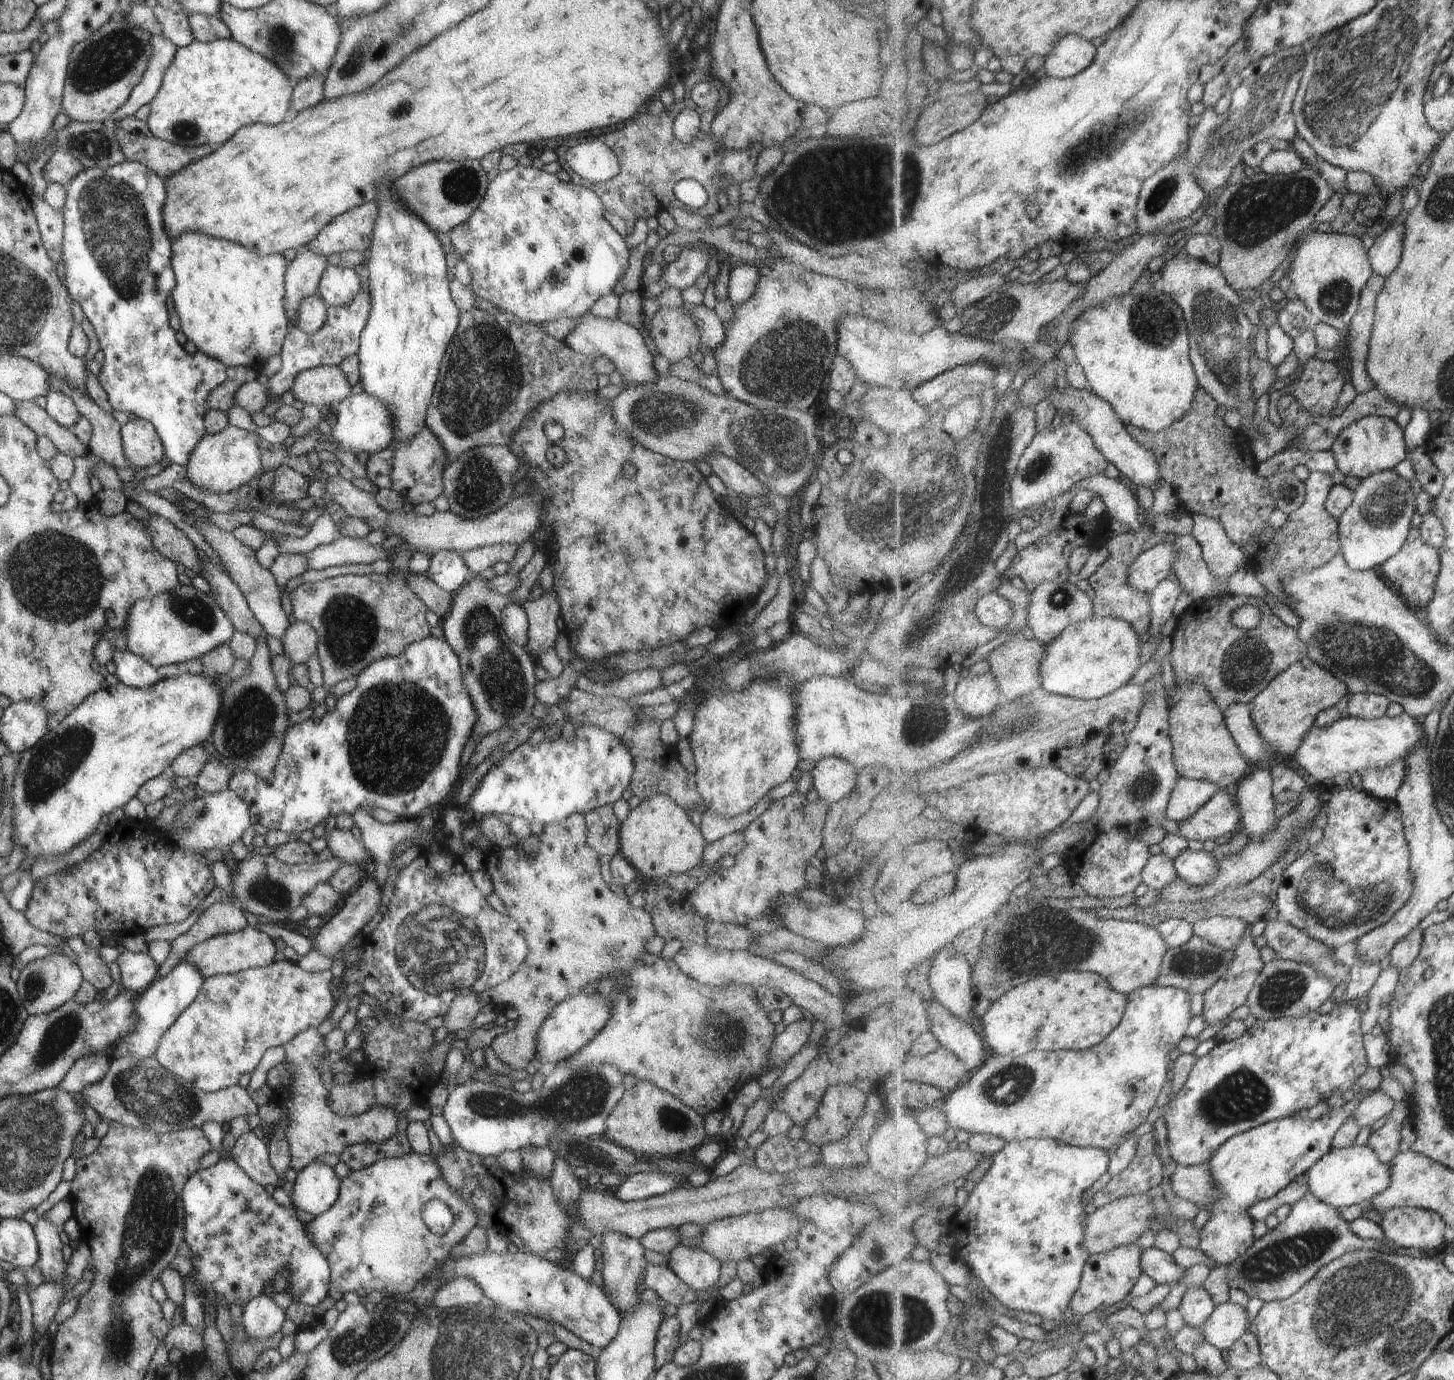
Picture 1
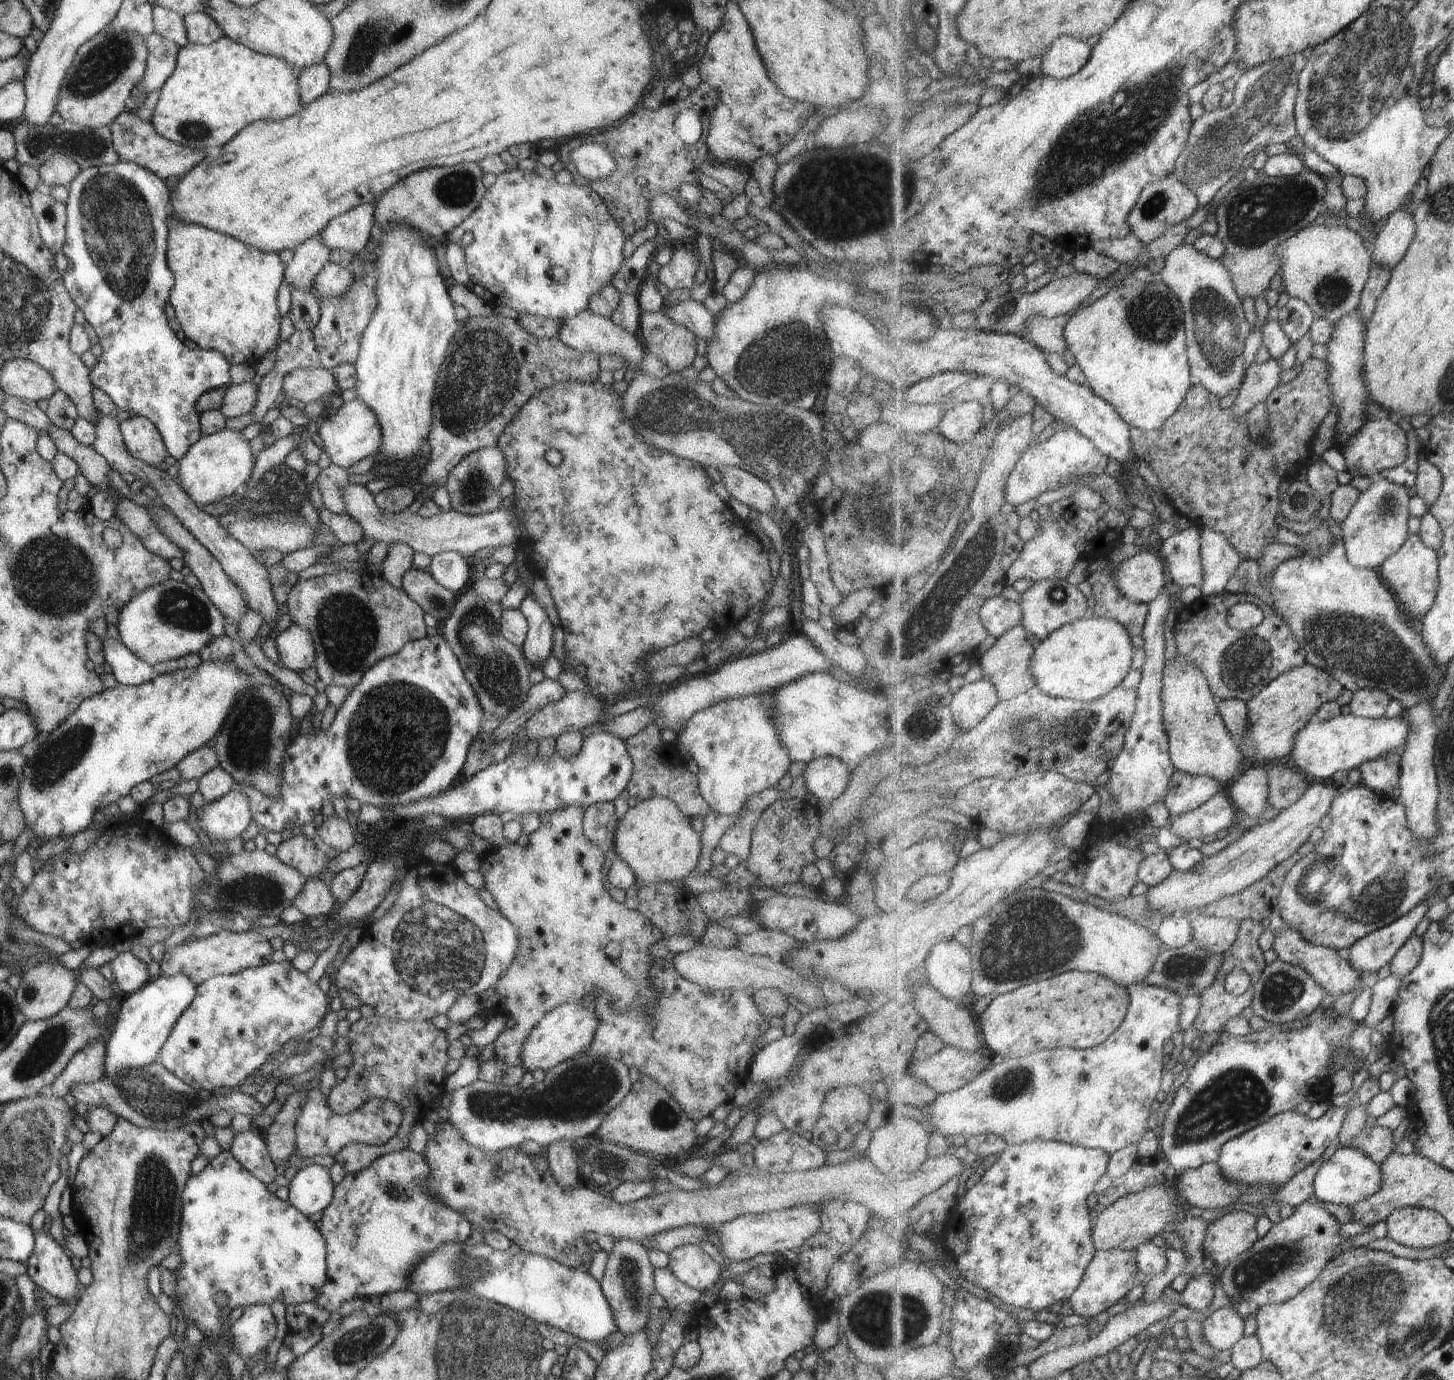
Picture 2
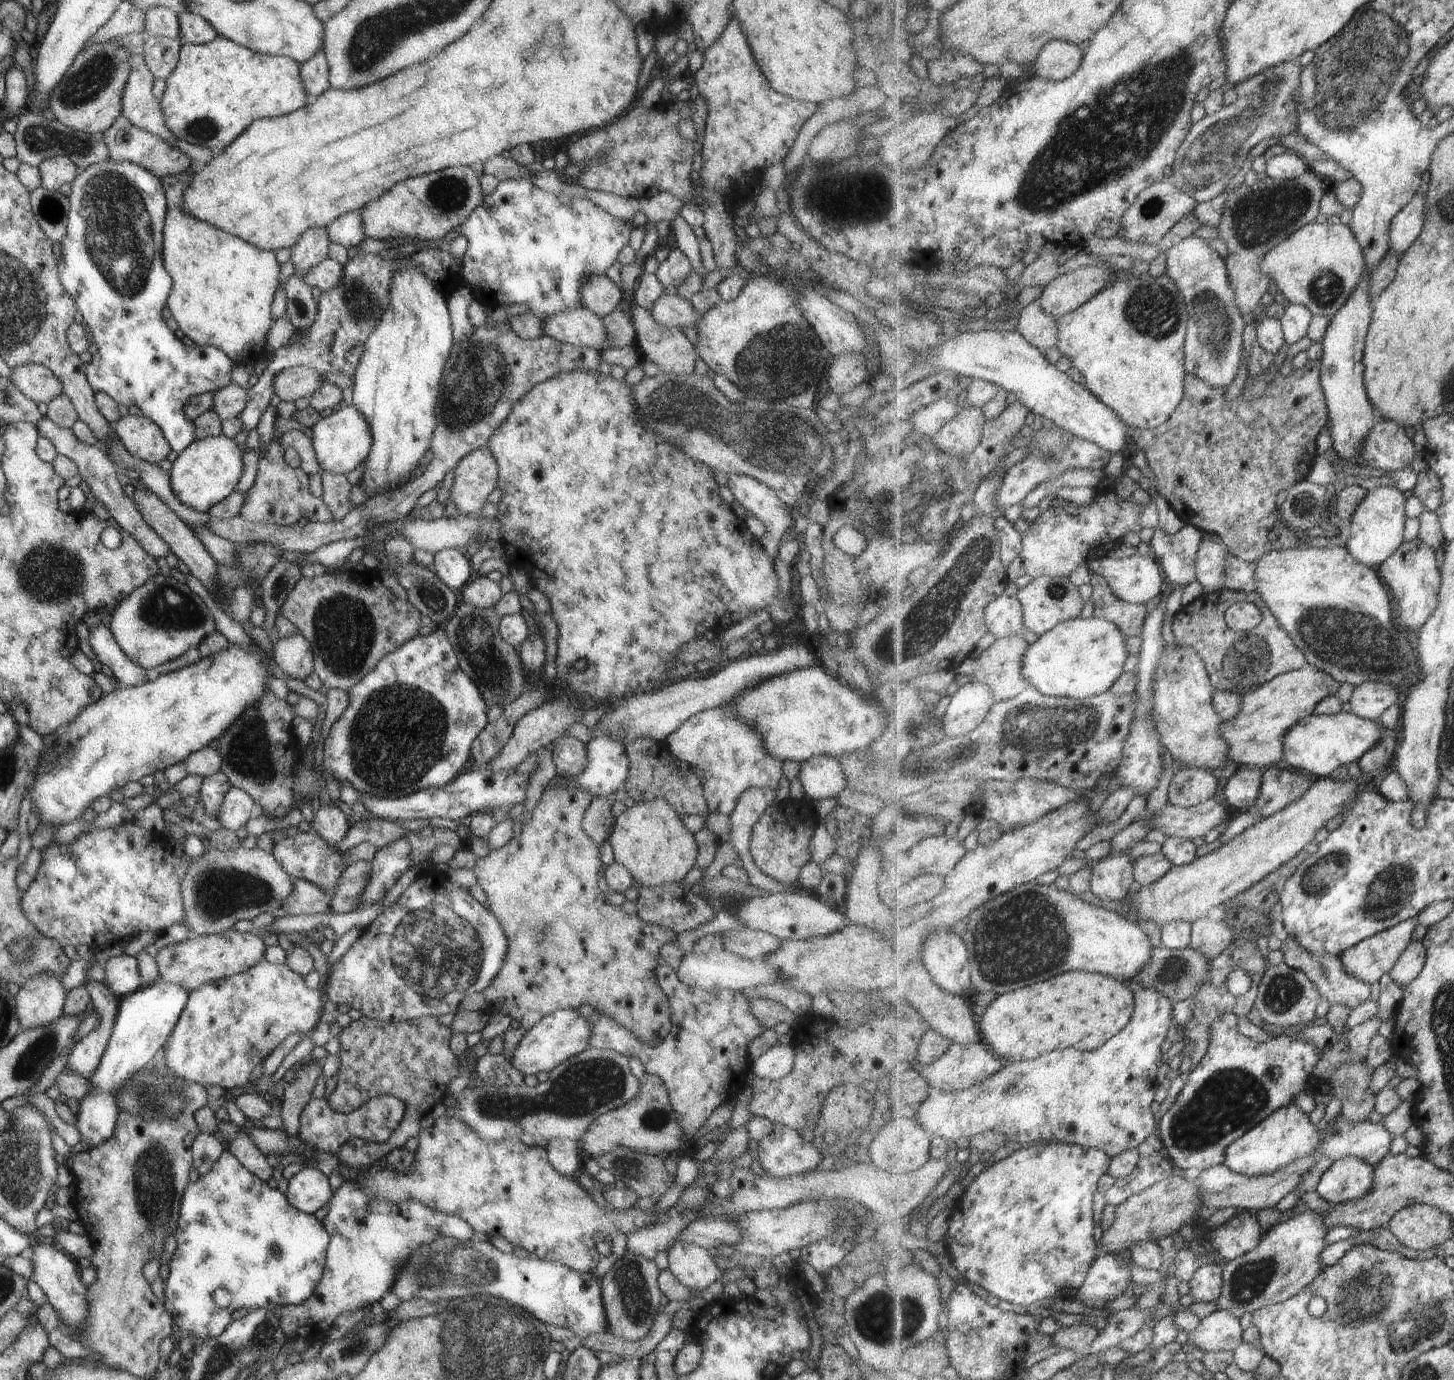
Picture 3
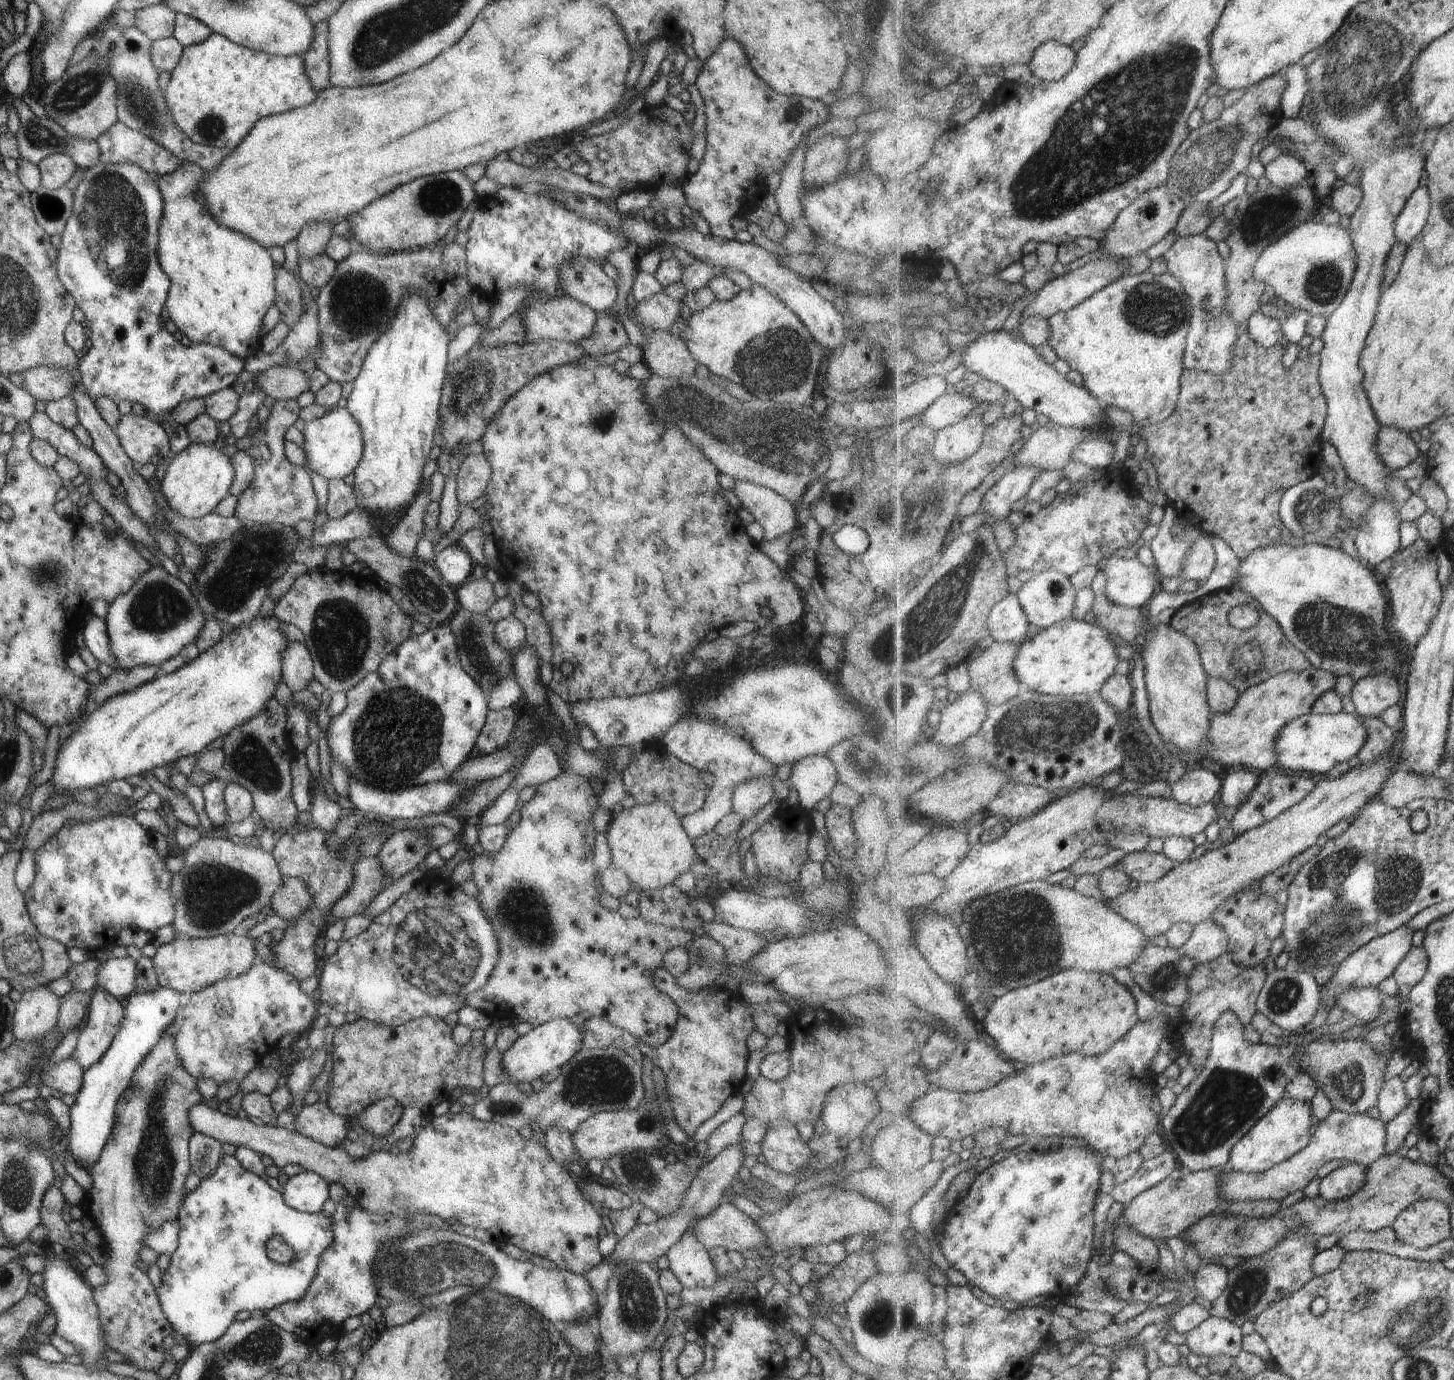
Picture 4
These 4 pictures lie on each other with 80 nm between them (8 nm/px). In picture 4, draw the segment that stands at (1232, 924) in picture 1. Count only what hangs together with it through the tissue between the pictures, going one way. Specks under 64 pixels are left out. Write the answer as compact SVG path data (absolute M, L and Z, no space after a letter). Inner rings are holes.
M1203 921L1194 926L1194 933L1189 942L1175 950L1181 957L1189 957L1200 965L1227 953L1229 943L1224 928L1221 928L1215 921Z

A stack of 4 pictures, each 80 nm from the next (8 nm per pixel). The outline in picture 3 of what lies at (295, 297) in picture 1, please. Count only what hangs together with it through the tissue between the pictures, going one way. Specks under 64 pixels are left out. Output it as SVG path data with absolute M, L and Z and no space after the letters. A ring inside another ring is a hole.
M326 227L306 228L291 248L290 261L294 274L303 276L310 268L328 257L330 240Z

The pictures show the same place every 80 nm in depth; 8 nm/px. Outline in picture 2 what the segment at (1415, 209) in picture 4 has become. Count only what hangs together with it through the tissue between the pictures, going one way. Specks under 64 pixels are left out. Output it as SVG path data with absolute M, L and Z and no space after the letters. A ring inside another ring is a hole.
M1413 206L1394 212L1380 227L1371 256L1380 265L1395 268L1405 258L1417 234L1417 223L1413 216Z

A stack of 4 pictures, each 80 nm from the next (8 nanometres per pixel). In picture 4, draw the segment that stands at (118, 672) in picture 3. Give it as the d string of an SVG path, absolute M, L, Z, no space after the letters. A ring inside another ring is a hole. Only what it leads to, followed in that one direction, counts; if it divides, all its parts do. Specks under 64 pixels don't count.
M91 615L86 623L79 624L79 626L82 630L84 646L98 662L103 662L112 669L121 669L109 648L105 620Z

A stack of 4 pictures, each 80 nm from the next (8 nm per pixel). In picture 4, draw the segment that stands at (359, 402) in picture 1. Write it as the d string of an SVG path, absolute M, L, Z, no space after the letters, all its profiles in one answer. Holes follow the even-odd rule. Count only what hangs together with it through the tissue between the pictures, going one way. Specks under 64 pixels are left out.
M344 408L333 409L328 414L325 413L322 417L305 423L301 433L303 435L304 466L327 481L342 479L350 474L361 458L363 441L359 425Z

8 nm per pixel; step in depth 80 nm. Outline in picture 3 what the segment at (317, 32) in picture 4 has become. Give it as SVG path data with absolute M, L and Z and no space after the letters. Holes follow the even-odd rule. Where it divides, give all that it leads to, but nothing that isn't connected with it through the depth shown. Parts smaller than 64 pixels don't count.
M319 47L307 60L300 64L299 71L307 102L312 102L330 87L328 83L328 64L324 48Z

